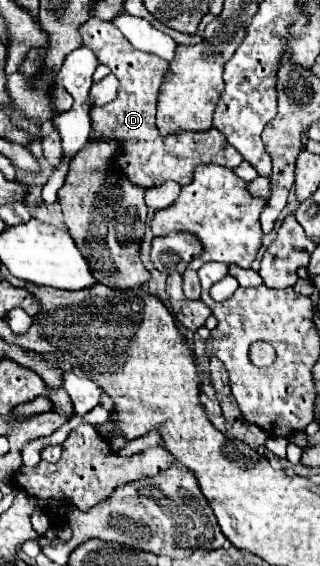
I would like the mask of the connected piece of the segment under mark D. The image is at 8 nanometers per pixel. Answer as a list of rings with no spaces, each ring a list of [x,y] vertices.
[[[96,17],[88,19],[79,28],[83,46],[92,49],[100,64],[108,65],[111,72],[120,81],[116,101],[104,107],[92,107],[92,135],[98,137],[118,137],[122,155],[118,157],[118,167],[140,187],[158,187],[164,181],[176,181],[180,185],[188,185],[192,181],[192,173],[198,165],[216,163],[228,169],[238,167],[244,157],[224,141],[224,135],[218,129],[208,129],[204,133],[180,133],[160,137],[156,129],[156,103],[158,89],[164,81],[164,73],[168,69],[168,61],[160,59],[154,53],[138,51],[130,45],[130,41],[112,25],[104,23]]]

